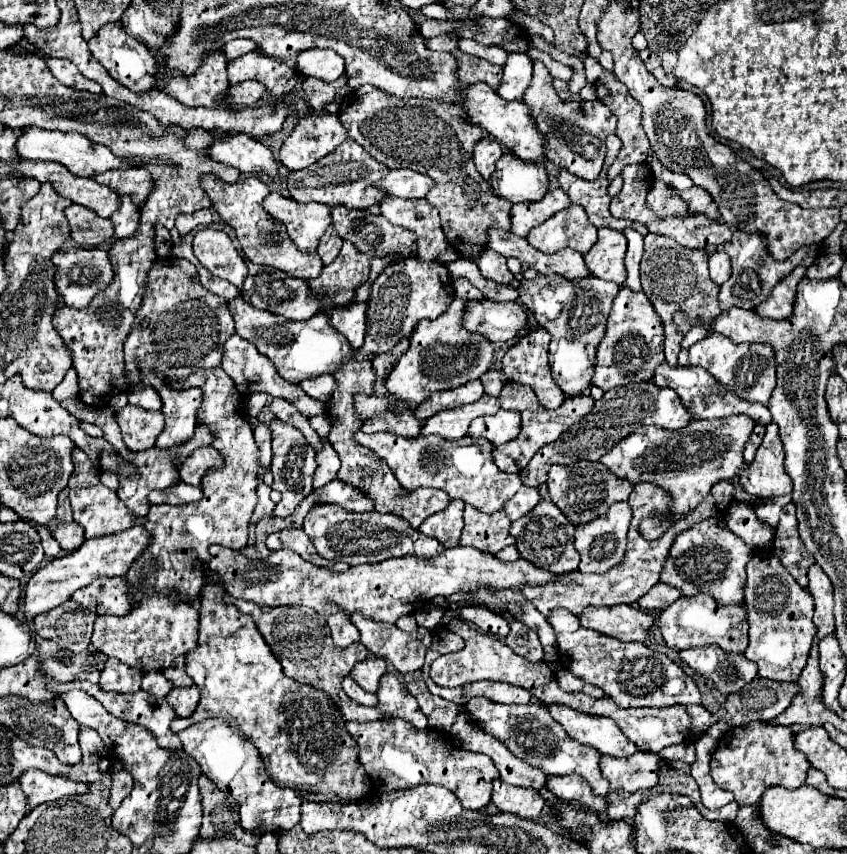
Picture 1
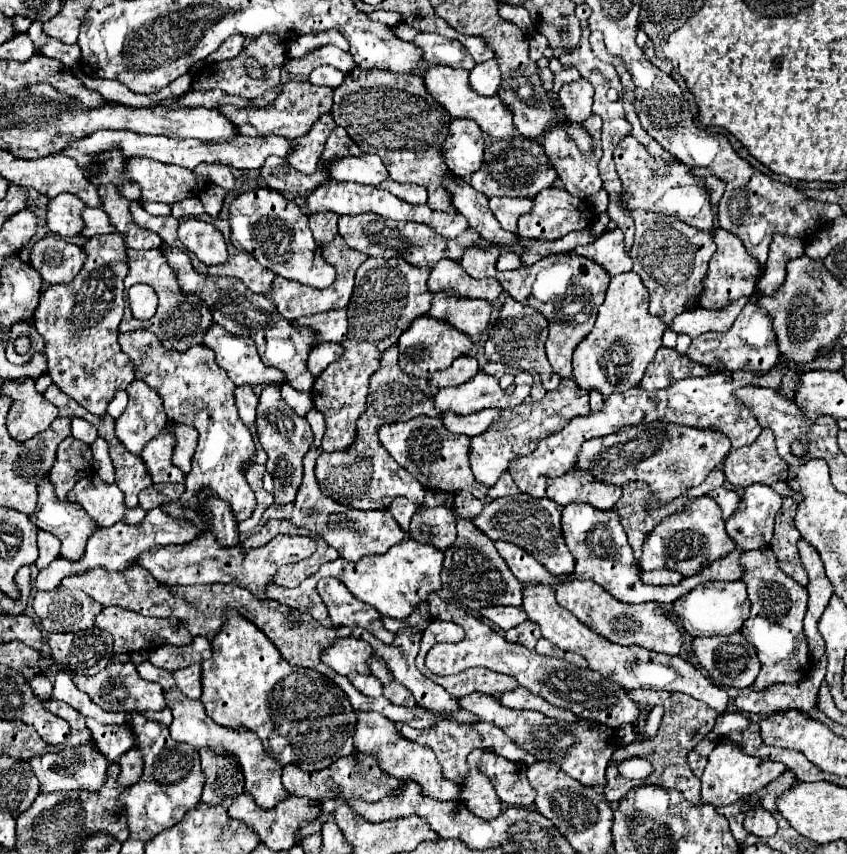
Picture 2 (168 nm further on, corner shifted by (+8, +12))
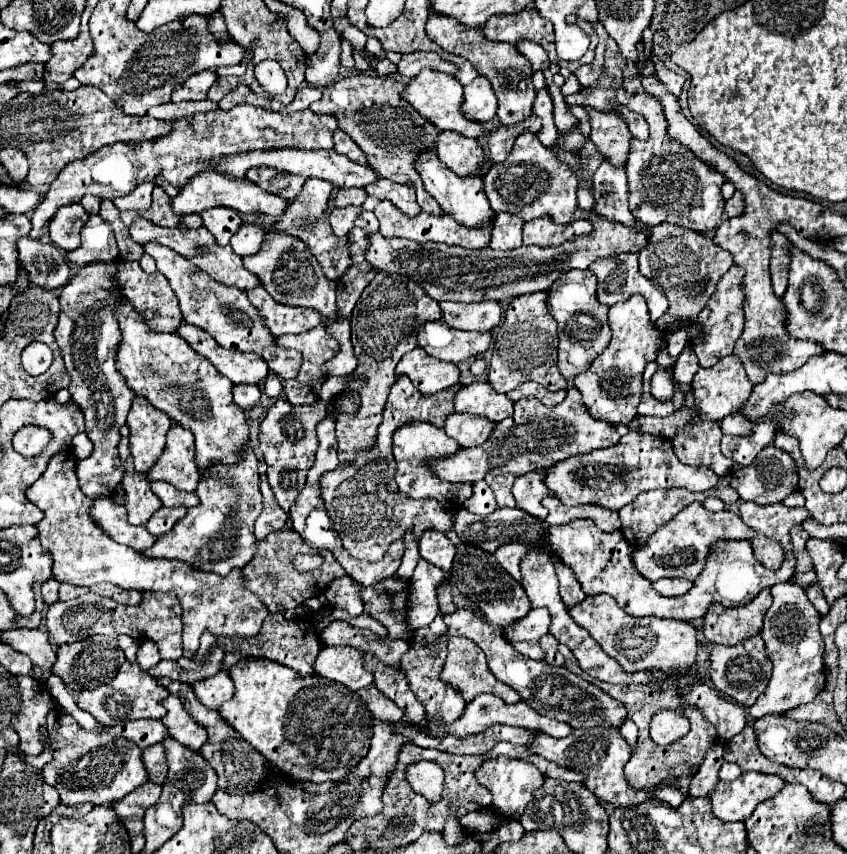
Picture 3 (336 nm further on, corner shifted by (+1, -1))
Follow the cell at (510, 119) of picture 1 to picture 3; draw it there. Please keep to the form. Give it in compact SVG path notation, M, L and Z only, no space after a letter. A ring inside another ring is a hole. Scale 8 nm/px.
M420 71L418 77L414 77L408 83L408 89L404 91L406 101L410 101L412 107L416 107L422 115L426 115L426 119L430 119L440 131L458 131L470 139L480 139L484 131L484 123L476 123L470 121L464 111L462 111L462 101L464 101L464 89L462 83L458 83L458 79L450 73L442 73L442 71Z

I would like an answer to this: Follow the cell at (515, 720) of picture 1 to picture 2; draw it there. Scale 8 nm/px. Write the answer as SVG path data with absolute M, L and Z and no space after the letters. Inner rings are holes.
M469 694L459 700L459 706L463 710L473 712L479 720L483 722L493 722L499 726L519 748L527 750L529 754L537 756L537 760L547 760L555 762L561 770L565 770L571 778L579 780L585 786L593 788L603 788L607 784L605 780L605 768L607 762L611 760L611 754L617 748L617 742L607 726L601 726L593 720L577 720L575 724L559 722L553 718L547 718L541 712L531 712L531 710L511 710L499 704L489 694Z

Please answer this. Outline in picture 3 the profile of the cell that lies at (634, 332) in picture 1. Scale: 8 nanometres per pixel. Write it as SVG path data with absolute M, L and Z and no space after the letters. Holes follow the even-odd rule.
M640 293L632 295L628 301L612 305L608 321L612 329L610 345L582 375L578 375L578 379L574 379L574 387L582 393L582 401L594 419L628 425L636 417L636 407L642 397L642 373L650 361L656 361L660 347L666 347L668 343L666 333L652 323L646 301Z

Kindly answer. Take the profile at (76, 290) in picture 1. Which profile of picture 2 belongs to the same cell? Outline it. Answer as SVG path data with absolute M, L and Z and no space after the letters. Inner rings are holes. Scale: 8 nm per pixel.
M45 236L31 248L31 266L49 284L69 284L85 262L85 252L57 236Z

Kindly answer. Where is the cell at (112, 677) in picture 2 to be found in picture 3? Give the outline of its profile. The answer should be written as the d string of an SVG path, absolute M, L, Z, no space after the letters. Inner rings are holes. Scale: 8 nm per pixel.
M124 663L110 685L84 689L78 697L78 707L92 713L102 725L122 725L132 719L162 719L166 715L162 699L166 699L168 695L170 693L162 685L158 685L154 677L140 671L138 663Z

